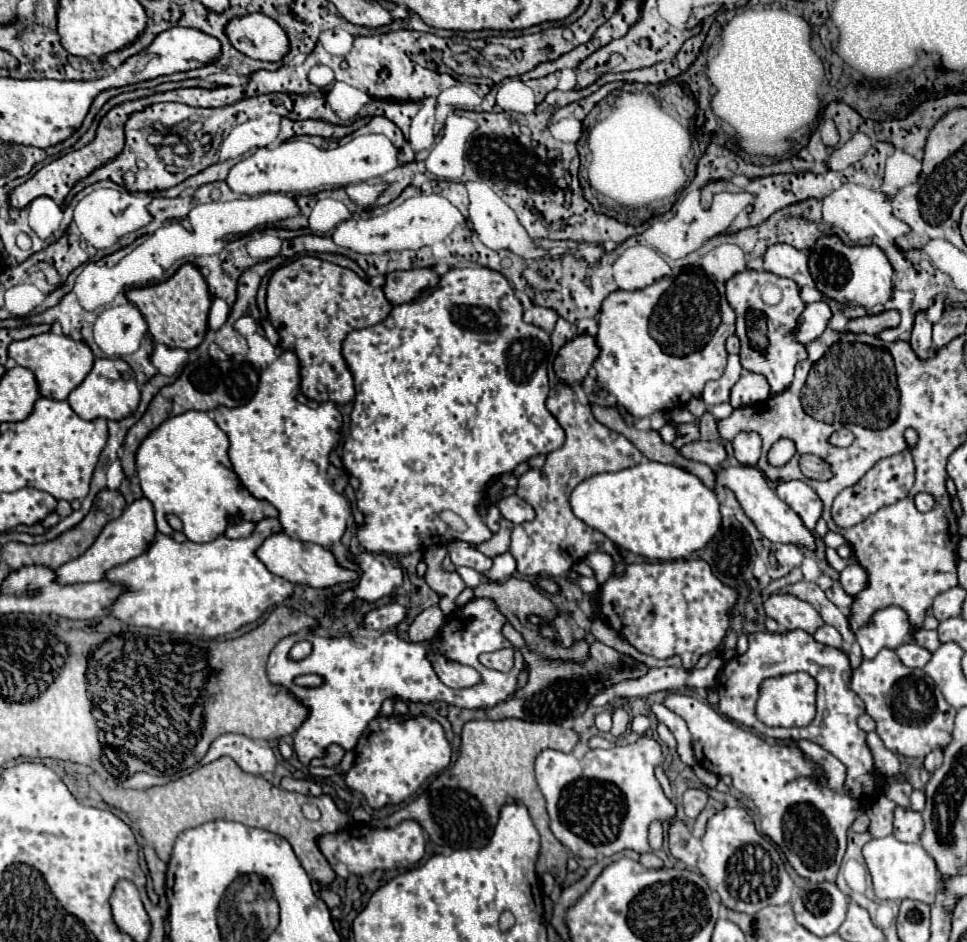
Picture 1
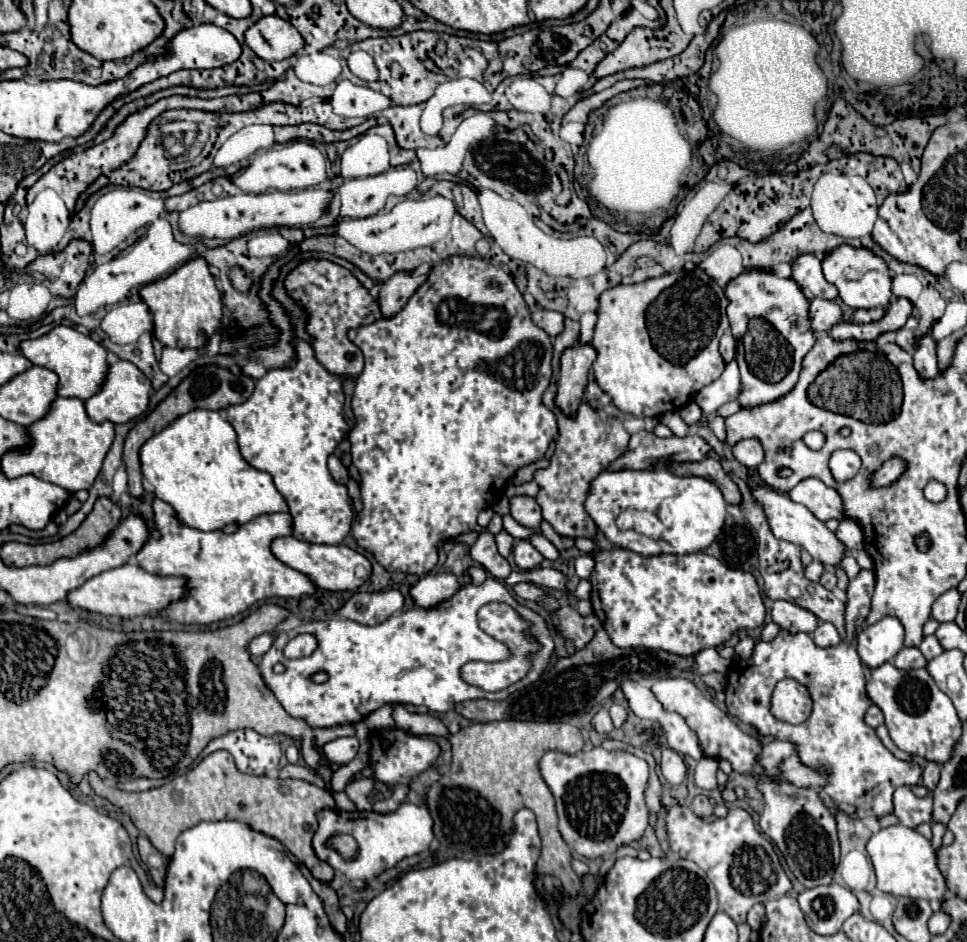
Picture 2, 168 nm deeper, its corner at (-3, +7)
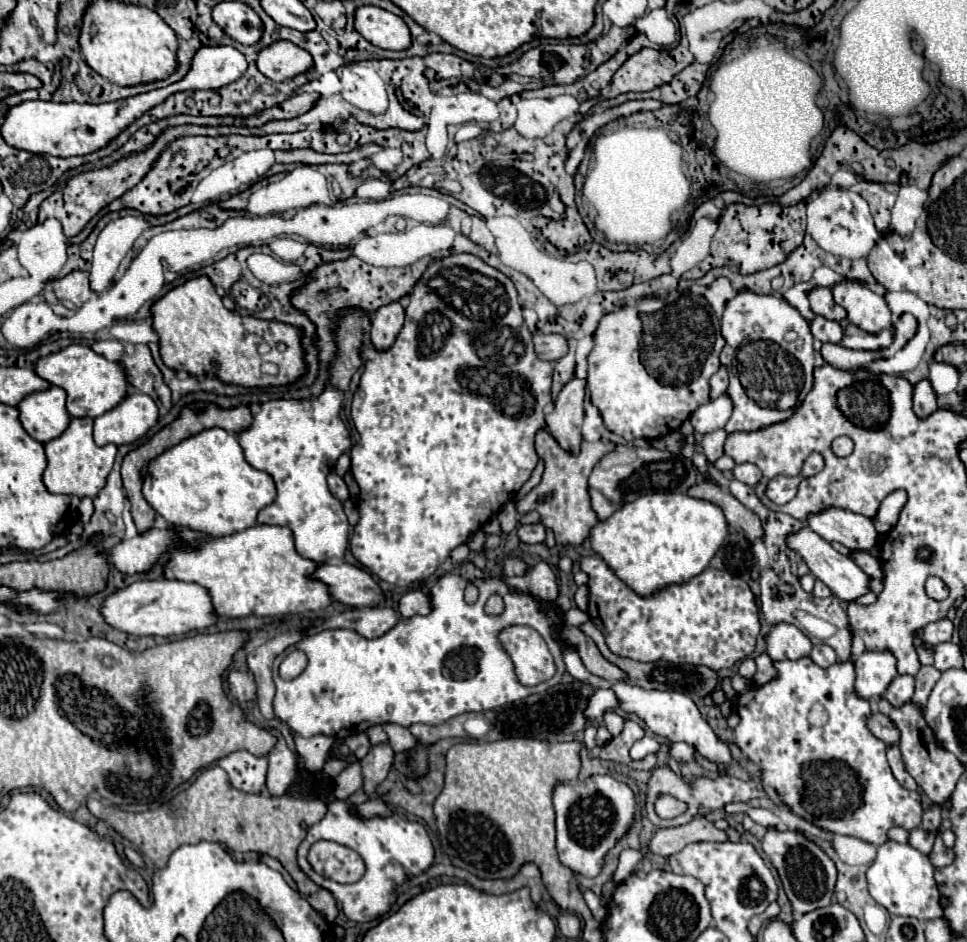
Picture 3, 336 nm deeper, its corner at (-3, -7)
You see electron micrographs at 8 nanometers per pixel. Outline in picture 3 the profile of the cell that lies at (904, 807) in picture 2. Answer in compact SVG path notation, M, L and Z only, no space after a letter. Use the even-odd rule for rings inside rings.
M914 828L914 830L910 830L910 840L908 840L908 844L914 846L916 850L928 854L928 852L932 850L934 838L936 838L934 832L926 832L924 828Z

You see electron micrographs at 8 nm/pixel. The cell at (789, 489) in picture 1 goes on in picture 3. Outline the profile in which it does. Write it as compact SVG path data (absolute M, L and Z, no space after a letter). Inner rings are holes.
M824 508L806 518L806 524L828 542L840 542L852 550L870 550L876 544L876 528L870 518L842 508Z

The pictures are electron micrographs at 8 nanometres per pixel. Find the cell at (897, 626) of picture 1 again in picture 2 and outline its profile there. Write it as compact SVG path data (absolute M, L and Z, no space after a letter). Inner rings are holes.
M892 616L882 618L858 634L858 656L868 668L878 668L880 664L890 662L902 646L904 628Z

